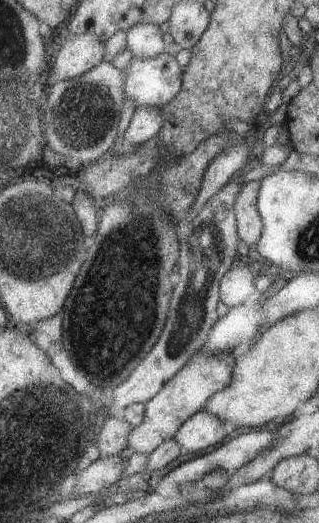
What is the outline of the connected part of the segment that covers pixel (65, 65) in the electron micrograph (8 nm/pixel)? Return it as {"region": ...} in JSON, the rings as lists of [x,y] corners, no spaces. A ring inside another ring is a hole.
{"region":[[[92,34],[70,35],[59,47],[53,68],[56,80],[68,80],[103,61],[104,42]]]}

